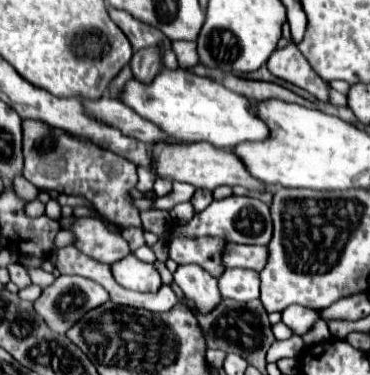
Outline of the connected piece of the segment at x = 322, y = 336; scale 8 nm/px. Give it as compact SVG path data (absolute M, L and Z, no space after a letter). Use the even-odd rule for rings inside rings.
M319 318L319 320L317 320L317 324L313 326L313 330L311 330L309 334L305 334L305 336L303 336L303 342L305 342L307 346L313 346L313 344L327 342L329 338L331 338L331 334L329 334L327 322L325 322L323 318Z

